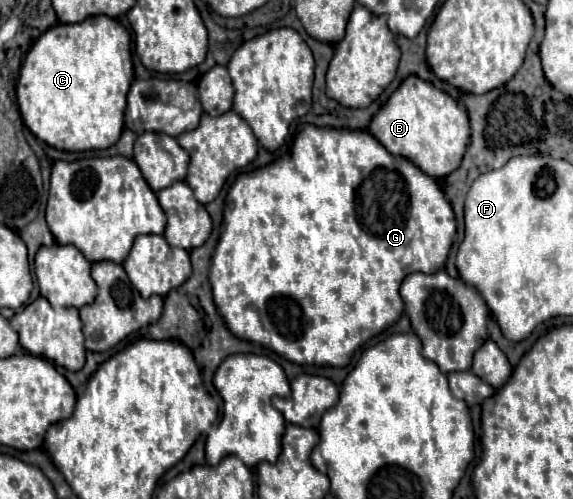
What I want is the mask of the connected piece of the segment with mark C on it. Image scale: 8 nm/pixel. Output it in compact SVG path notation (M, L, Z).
M108 16L86 18L80 24L58 24L46 30L26 54L18 78L18 108L28 130L52 148L66 152L104 150L118 142L124 128L124 110L130 84L134 80L130 36Z

